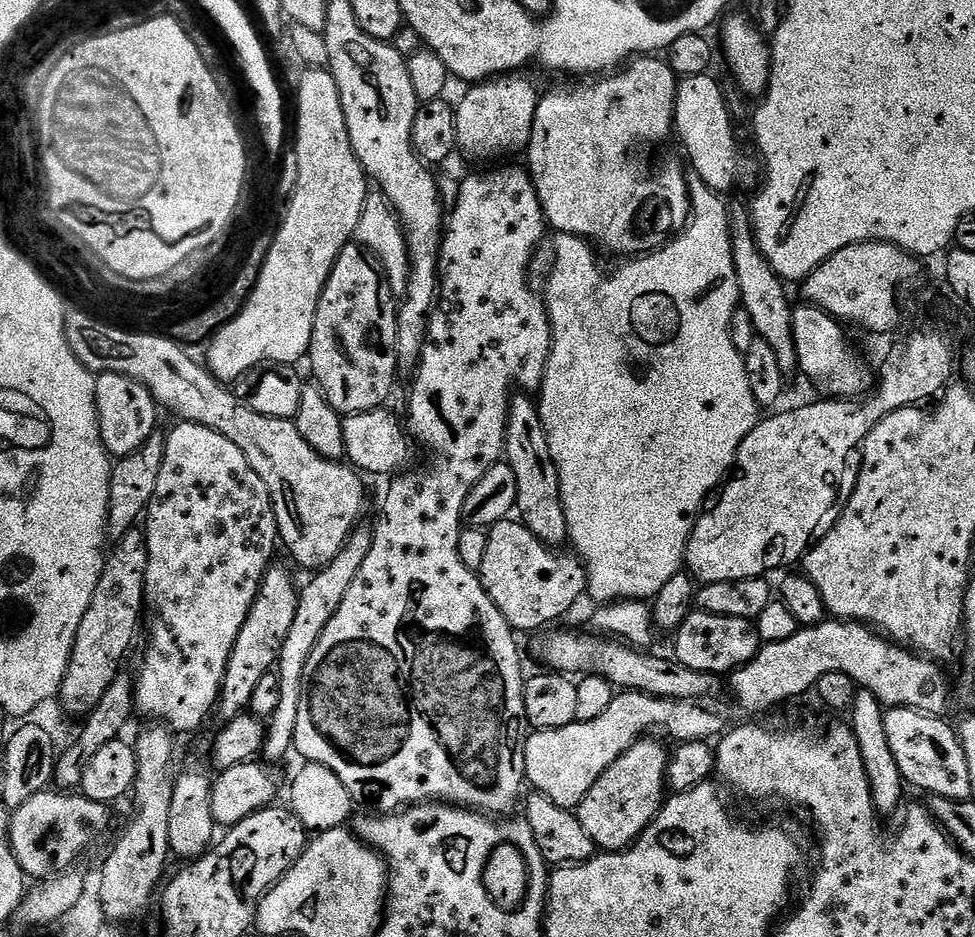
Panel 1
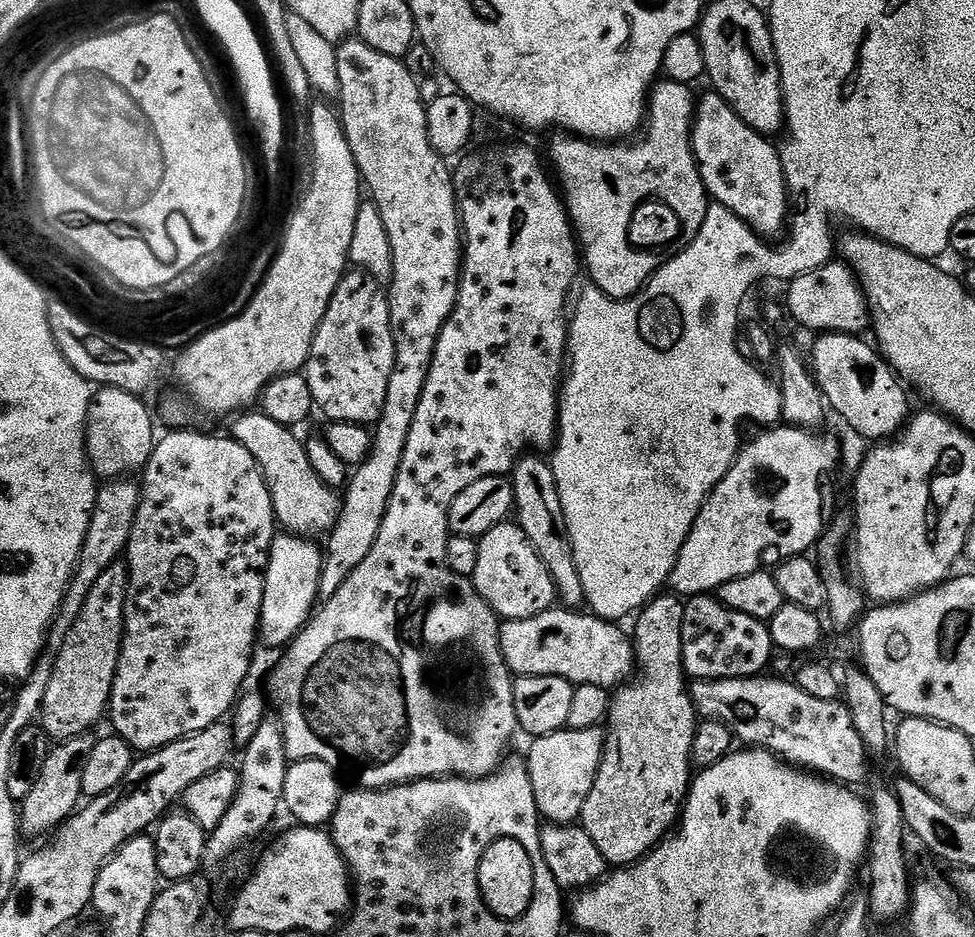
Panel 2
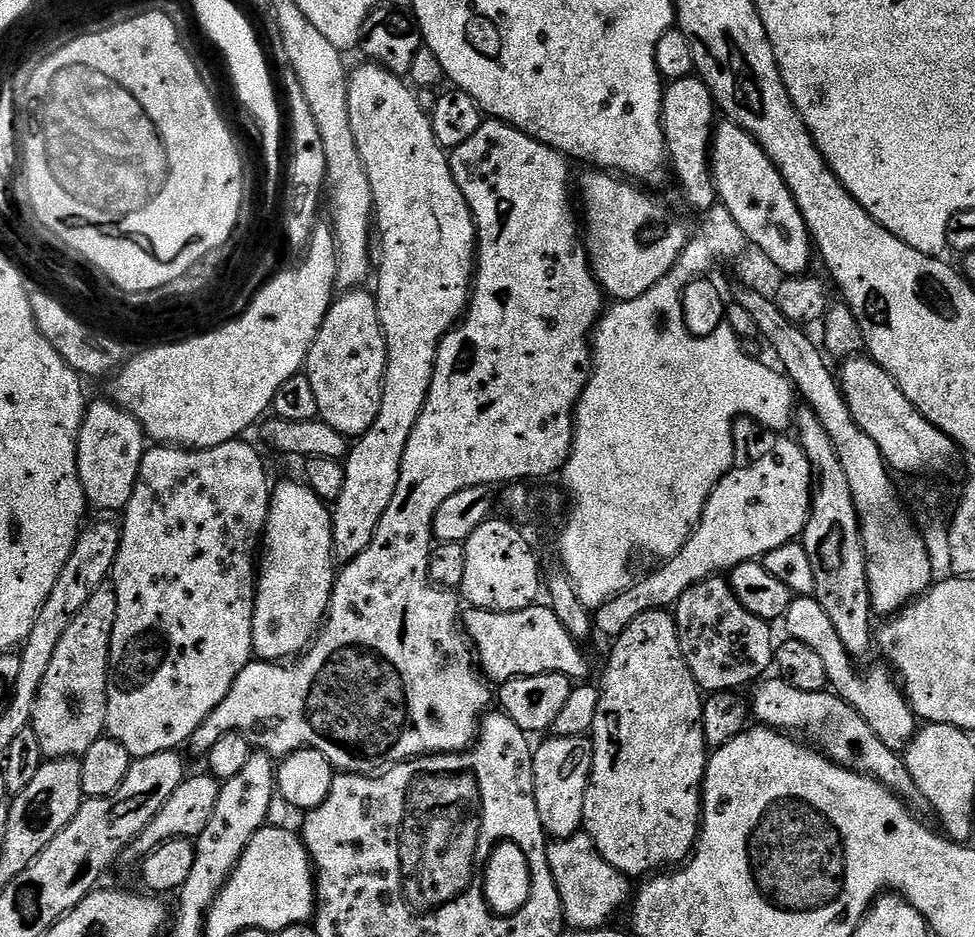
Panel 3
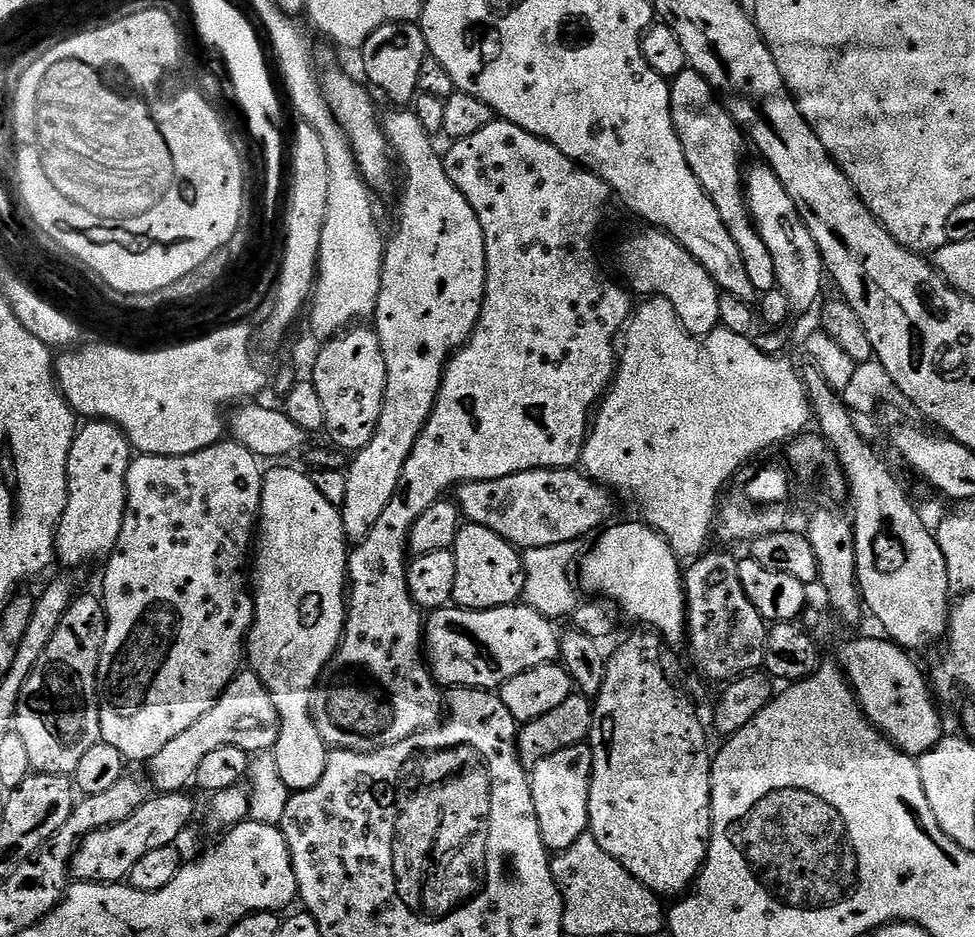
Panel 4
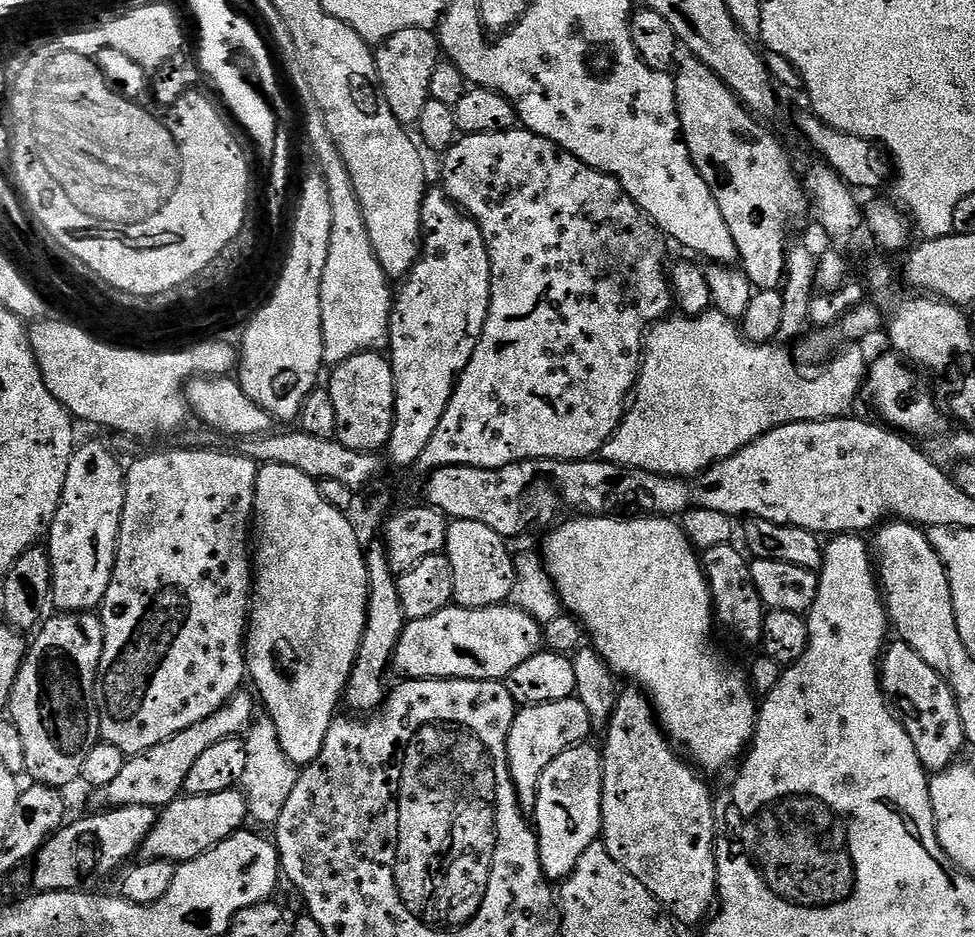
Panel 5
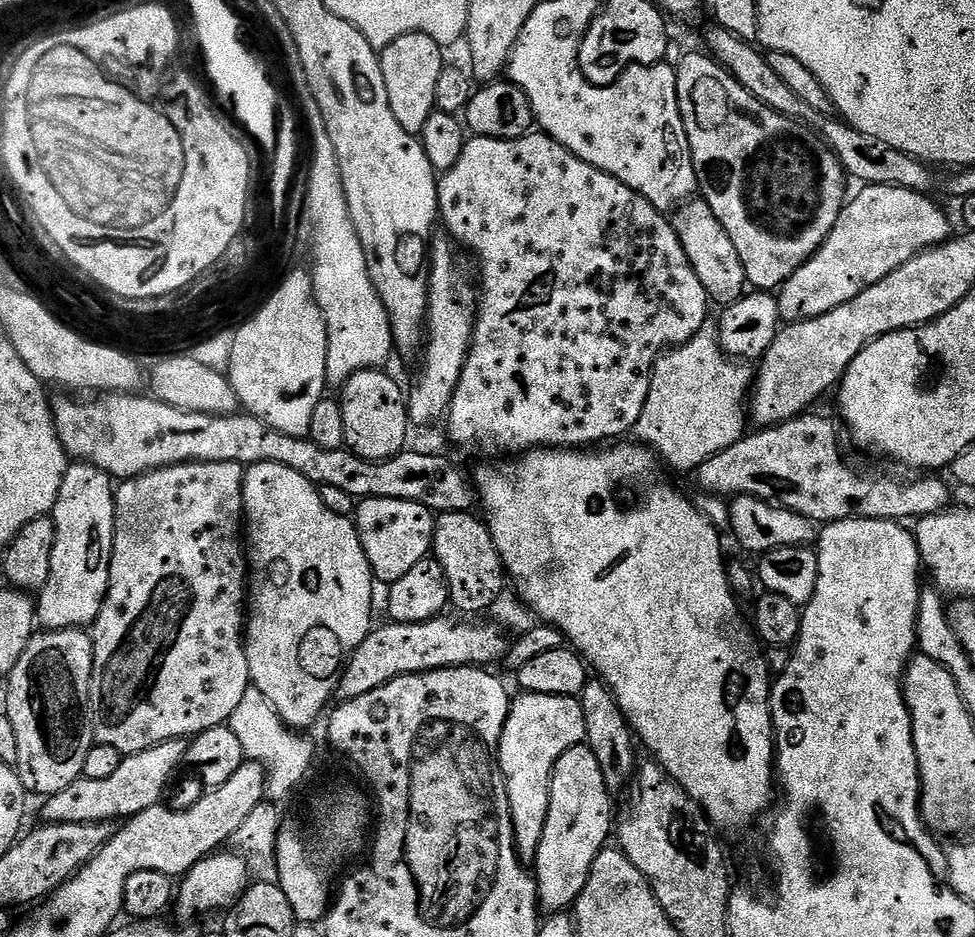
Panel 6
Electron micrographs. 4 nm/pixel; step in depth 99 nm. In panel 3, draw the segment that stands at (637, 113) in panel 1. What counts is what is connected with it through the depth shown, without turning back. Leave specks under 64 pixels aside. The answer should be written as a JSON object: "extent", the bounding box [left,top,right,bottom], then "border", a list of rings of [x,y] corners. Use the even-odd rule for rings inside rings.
{"extent":[580,75,718,301],"border":[[[695,75],[687,76],[681,80],[671,81],[664,90],[664,141],[668,143],[668,158],[670,168],[676,171],[676,180],[684,191],[684,196],[696,208],[707,210],[717,203],[716,181],[712,179],[712,166],[710,153],[712,151],[712,138],[714,125],[718,120],[718,109],[712,99],[712,91],[705,86],[703,80]],[[608,170],[585,172],[588,173],[580,180],[580,196],[584,199],[582,220],[583,223],[584,220],[588,223],[586,247],[592,275],[613,301],[633,300],[646,294],[646,290],[650,290],[666,274],[670,274],[672,268],[679,265],[680,255],[688,245],[690,232],[688,233],[687,226],[658,197],[643,192],[640,189],[643,187],[637,186],[631,179],[621,178]]]}

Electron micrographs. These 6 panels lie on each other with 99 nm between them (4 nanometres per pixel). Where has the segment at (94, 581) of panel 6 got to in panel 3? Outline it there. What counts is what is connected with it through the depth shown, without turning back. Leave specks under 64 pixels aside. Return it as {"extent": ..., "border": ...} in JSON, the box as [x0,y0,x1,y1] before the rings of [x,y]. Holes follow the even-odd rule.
{"extent":[76,399,146,514],"border":[[[111,399],[96,400],[84,410],[84,421],[78,434],[76,457],[78,458],[78,478],[82,482],[84,499],[96,508],[105,508],[105,513],[116,514],[123,510],[134,494],[136,479],[140,473],[140,463],[146,451],[146,437],[140,423],[125,408],[119,408]]]}

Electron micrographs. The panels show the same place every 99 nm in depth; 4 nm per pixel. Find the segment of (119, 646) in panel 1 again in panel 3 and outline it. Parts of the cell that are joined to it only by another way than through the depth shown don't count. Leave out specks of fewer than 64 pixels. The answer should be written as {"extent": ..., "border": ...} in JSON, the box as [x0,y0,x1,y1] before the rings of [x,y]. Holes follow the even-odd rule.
{"extent":[31,582,118,758],"border":[[[105,582],[90,594],[90,602],[66,626],[62,642],[50,658],[50,670],[38,686],[32,707],[31,728],[46,758],[83,757],[94,742],[105,735],[108,723],[108,647],[114,634],[114,618],[118,614],[118,598],[111,583]]]}

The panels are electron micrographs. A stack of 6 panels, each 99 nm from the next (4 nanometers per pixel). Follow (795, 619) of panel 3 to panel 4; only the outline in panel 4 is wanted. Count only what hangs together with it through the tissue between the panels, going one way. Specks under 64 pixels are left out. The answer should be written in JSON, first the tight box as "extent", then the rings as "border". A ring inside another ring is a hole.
{"extent":[838,638,945,758],"border":[[[887,638],[879,639],[852,640],[842,645],[838,664],[846,673],[865,717],[900,751],[918,758],[945,739],[944,724],[936,709],[938,700],[926,672],[912,661],[913,653]]]}

